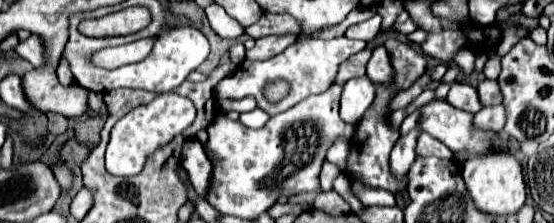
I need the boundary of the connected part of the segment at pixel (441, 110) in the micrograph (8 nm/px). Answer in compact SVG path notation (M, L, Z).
M430 101L426 105L420 107L420 119L418 119L418 127L422 131L426 131L428 135L434 135L436 139L440 139L444 145L450 147L450 151L466 151L468 157L472 155L482 155L494 149L508 149L508 151L520 151L520 143L512 137L502 139L498 133L492 131L480 131L474 129L472 125L472 115L466 111L460 111L456 107L452 107L448 101Z

